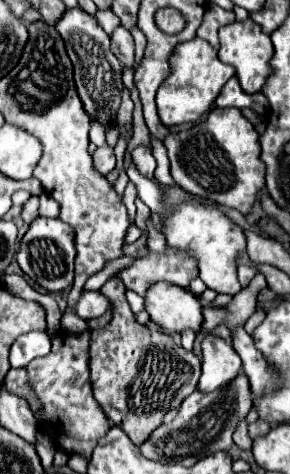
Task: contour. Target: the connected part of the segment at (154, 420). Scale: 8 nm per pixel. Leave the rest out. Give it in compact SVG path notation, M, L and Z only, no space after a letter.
M112 276L100 292L112 300L112 320L106 328L92 332L90 372L94 398L108 420L120 426L134 444L142 444L162 424L162 416L178 408L194 392L200 378L200 360L194 352L176 346L168 334L136 322L118 276Z

